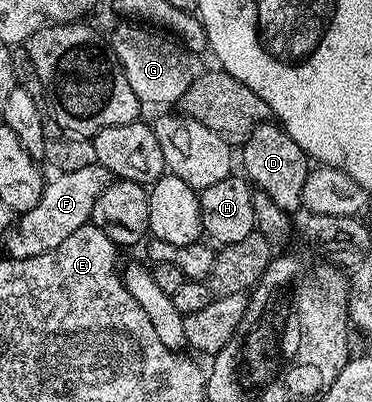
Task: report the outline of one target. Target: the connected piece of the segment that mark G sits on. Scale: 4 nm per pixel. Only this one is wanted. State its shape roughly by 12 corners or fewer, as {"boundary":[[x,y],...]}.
{"boundary":[[130,21],[108,42],[145,106],[177,104],[199,56]]}

